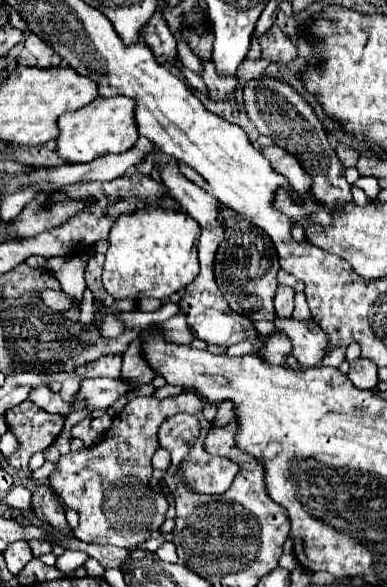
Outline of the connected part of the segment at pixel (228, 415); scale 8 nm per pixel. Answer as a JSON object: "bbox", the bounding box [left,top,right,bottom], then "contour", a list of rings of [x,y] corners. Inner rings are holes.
{"bbox":[213,403,235,427],"contour":[[[223,403],[223,405],[219,405],[219,409],[217,409],[217,417],[215,417],[213,425],[215,425],[215,427],[223,427],[223,425],[233,423],[233,421],[235,421],[233,405],[231,405],[231,403]]]}

